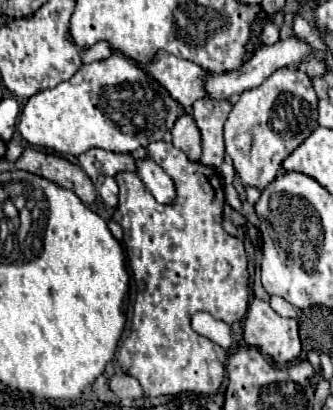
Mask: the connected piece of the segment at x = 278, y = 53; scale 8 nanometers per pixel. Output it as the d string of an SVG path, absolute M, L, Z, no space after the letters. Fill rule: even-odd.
M290 35L286 39L280 39L278 43L274 45L268 45L268 47L260 47L254 57L250 61L246 61L242 65L242 69L236 69L236 71L228 71L228 73L222 73L222 75L210 75L208 81L206 81L206 91L208 91L208 97L212 99L228 99L230 95L234 93L242 93L246 89L252 89L252 87L258 87L266 77L270 77L276 69L280 67L288 67L288 65L298 65L302 59L310 57L314 51L312 47L302 41L300 37L296 35Z

